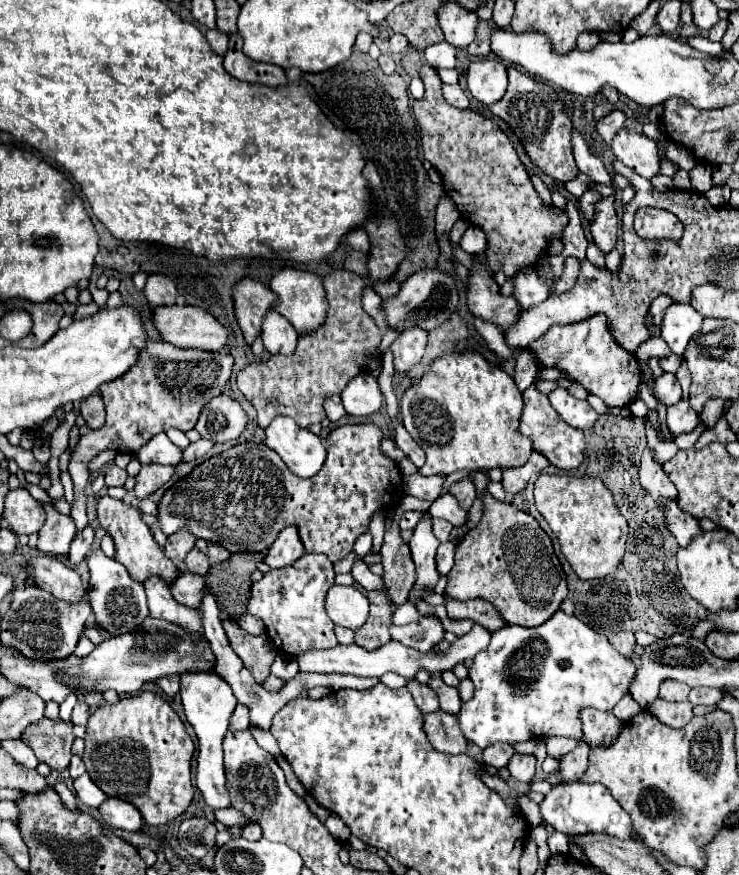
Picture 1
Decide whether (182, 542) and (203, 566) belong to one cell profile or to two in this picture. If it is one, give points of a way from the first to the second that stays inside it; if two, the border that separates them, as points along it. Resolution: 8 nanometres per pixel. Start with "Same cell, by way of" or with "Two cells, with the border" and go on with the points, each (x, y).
Two cells, with the border (188, 572), (185, 558), (187, 557), (187, 554), (195, 547)

